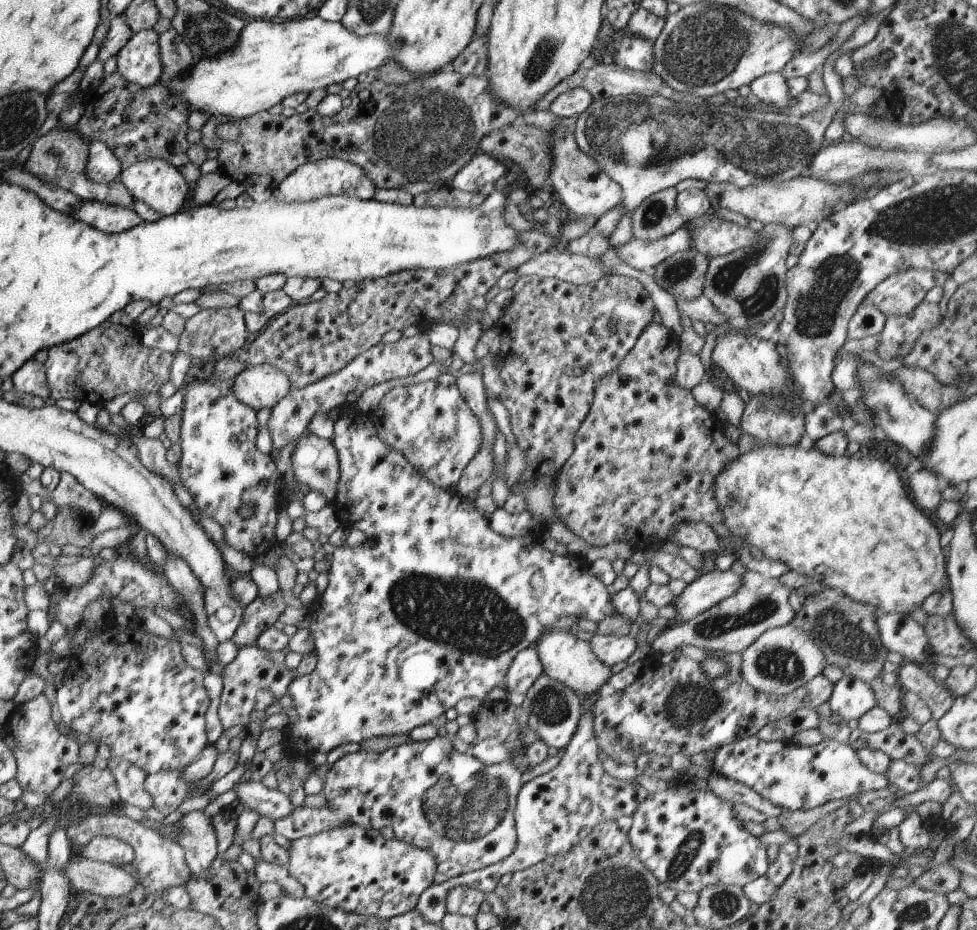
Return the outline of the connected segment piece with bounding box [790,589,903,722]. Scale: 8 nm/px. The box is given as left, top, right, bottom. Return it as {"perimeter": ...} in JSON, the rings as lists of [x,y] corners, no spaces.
{"perimeter":[[[825,589],[811,593],[803,599],[803,608],[791,618],[791,626],[809,632],[815,646],[821,650],[825,662],[834,664],[842,670],[843,676],[862,680],[874,692],[877,707],[889,714],[892,722],[899,722],[901,714],[902,691],[898,685],[889,687],[881,681],[881,668],[889,652],[881,640],[875,626],[878,612],[870,605],[852,601],[847,595],[835,589]]]}

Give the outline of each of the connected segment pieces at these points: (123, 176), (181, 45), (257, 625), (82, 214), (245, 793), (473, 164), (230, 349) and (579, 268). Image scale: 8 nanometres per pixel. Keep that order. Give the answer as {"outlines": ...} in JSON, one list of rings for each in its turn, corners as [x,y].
{"outlines":[[[[145,159],[130,164],[119,173],[117,180],[127,188],[133,199],[143,202],[163,216],[174,215],[183,206],[187,196],[185,179],[165,160]]],[[[173,28],[158,34],[157,46],[159,46],[159,62],[163,76],[177,78],[193,67],[191,51]]],[[[277,590],[269,598],[255,597],[247,606],[244,606],[241,624],[232,634],[238,648],[249,644],[255,645],[255,638],[259,633],[273,627],[279,614],[287,608],[287,604],[282,601],[282,596],[281,590]]],[[[89,200],[79,202],[79,206],[67,214],[73,220],[84,222],[105,234],[129,230],[142,221],[137,213],[129,208]]],[[[238,781],[233,785],[236,798],[247,809],[257,812],[261,816],[267,816],[272,821],[289,816],[294,810],[290,800],[282,792],[269,789],[261,782]]],[[[480,152],[473,154],[473,158],[458,170],[451,180],[453,188],[463,192],[479,192],[483,197],[493,191],[493,184],[504,175],[501,160]]],[[[238,305],[229,308],[199,310],[196,314],[185,320],[185,328],[178,336],[177,352],[188,355],[195,360],[205,358],[220,359],[226,355],[240,354],[243,342],[249,336],[243,320],[244,312],[239,310]]],[[[555,249],[541,256],[529,258],[525,264],[516,268],[517,276],[541,276],[557,278],[574,285],[586,285],[601,280],[606,275],[598,258],[559,253]]]]}

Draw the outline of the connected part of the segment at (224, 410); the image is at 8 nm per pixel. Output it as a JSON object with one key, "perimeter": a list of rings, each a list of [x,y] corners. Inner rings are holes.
{"perimeter":[[[210,377],[207,380],[194,380],[187,384],[186,395],[184,396],[184,402],[181,412],[181,423],[180,423],[180,447],[181,447],[181,458],[177,464],[179,470],[179,478],[181,478],[181,485],[183,488],[189,492],[191,498],[193,498],[193,502],[195,502],[195,506],[209,516],[211,520],[214,520],[223,528],[223,538],[225,538],[225,542],[231,548],[235,550],[241,550],[243,555],[249,556],[258,556],[266,553],[268,550],[271,550],[271,546],[275,544],[277,541],[275,540],[275,521],[277,520],[277,513],[282,506],[282,503],[277,501],[277,494],[275,494],[275,489],[277,489],[277,479],[279,480],[279,476],[276,474],[275,464],[273,463],[273,458],[268,454],[262,454],[255,447],[255,436],[257,436],[257,413],[256,410],[251,410],[249,406],[243,406],[239,400],[235,400],[233,396],[233,392],[231,392],[231,386],[233,386],[232,380],[217,380],[214,377]],[[242,504],[250,504],[253,506],[253,516],[243,519],[239,516],[238,509],[242,506]]]}

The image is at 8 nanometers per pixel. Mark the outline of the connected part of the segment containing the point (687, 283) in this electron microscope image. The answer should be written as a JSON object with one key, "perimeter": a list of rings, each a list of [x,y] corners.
{"perimeter":[[[690,247],[659,262],[650,274],[655,284],[674,298],[693,300],[702,293],[708,260]]]}

